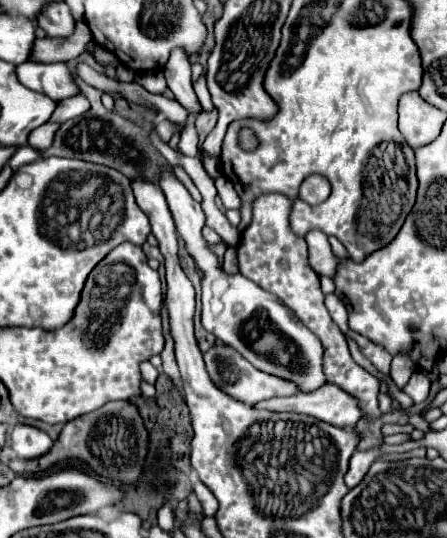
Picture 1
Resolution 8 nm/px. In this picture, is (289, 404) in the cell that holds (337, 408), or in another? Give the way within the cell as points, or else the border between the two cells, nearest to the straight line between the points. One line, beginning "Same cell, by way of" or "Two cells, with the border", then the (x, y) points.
Same cell, by way of (313, 409)

